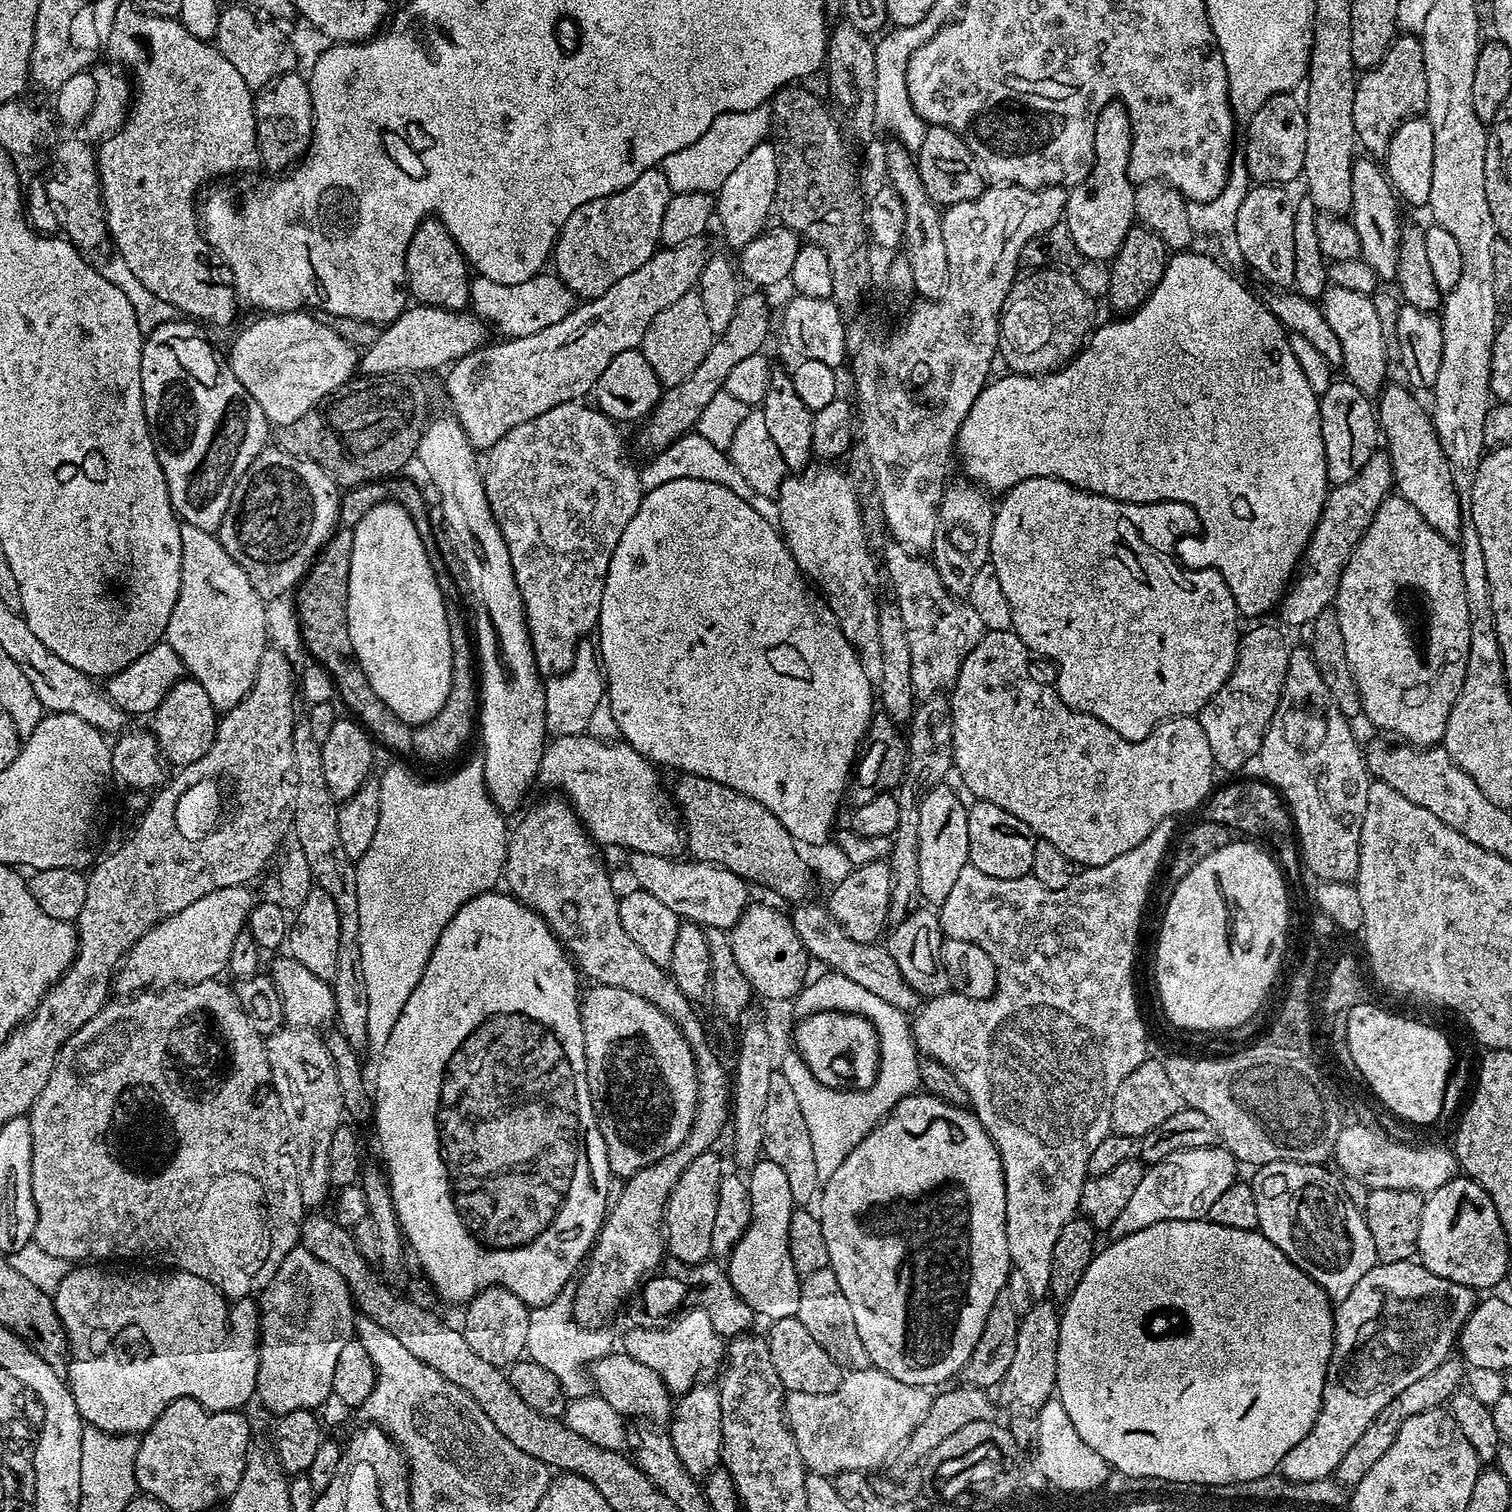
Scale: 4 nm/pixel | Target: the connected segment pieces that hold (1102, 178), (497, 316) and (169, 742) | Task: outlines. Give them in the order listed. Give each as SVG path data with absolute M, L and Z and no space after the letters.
M1112 100L1096 116L1094 126L1094 166L1081 184L1068 192L1068 205L1063 223L1074 238L1077 253L1084 260L1111 261L1118 254L1126 234L1134 226L1134 181L1128 177L1128 163L1132 149L1132 123L1126 106Z
M541 274L517 284L494 282L490 278L477 275L470 284L471 311L495 331L497 328L501 332L499 335L504 338L538 334L538 330L546 330L546 326L562 322L562 318L566 318L566 314L570 314L573 307L572 291L555 274Z
M181 678L170 690L170 694L166 694L166 698L156 707L151 720L151 731L155 735L157 744L164 751L164 757L169 765L183 766L198 762L198 758L202 758L202 754L210 750L216 737L218 713L210 702L206 690L202 690L197 680Z

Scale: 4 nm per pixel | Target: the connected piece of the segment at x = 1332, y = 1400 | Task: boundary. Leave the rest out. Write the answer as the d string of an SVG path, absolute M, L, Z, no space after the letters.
M1415 1259L1403 1260L1402 1262L1390 1262L1389 1264L1377 1263L1366 1274L1362 1274L1362 1278L1358 1281L1358 1286L1354 1286L1354 1290L1350 1290L1350 1294L1346 1294L1344 1300L1339 1301L1334 1308L1334 1319L1332 1322L1332 1357L1328 1363L1326 1370L1326 1382L1322 1390L1322 1406L1318 1410L1318 1418L1314 1422L1314 1426L1310 1426L1310 1434L1306 1434L1306 1438L1302 1438L1302 1442L1298 1442L1298 1446L1294 1446L1294 1450L1290 1450L1290 1454L1286 1454L1286 1458L1282 1458L1278 1469L1279 1475L1284 1475L1285 1481L1301 1484L1302 1482L1314 1482L1315 1480L1329 1479L1335 1473L1336 1467L1342 1462L1342 1458L1350 1451L1350 1446L1358 1442L1358 1438L1365 1433L1366 1428L1374 1418L1378 1417L1378 1412L1392 1398L1397 1397L1406 1389L1406 1386L1413 1385L1420 1378L1426 1377L1431 1371L1434 1371L1444 1360L1449 1359L1453 1355L1454 1349L1458 1344L1458 1320L1456 1324L1456 1292L1458 1285L1450 1282L1446 1278L1438 1278L1438 1274L1434 1274L1429 1268L1425 1268L1423 1264Z

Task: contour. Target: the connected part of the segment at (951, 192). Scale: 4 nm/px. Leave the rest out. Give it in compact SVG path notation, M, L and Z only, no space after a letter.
M937 124L925 127L922 146L915 153L914 159L926 194L938 206L970 202L981 196L985 190L986 177L976 156L959 132Z

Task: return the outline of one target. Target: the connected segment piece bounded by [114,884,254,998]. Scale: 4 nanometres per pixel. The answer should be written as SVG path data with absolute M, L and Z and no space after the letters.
M239 884L229 888L215 888L210 894L190 902L186 910L160 920L142 938L132 944L114 973L114 988L127 998L148 989L164 990L169 986L197 984L215 980L228 967L230 950L240 932L245 931L254 907L251 887Z

